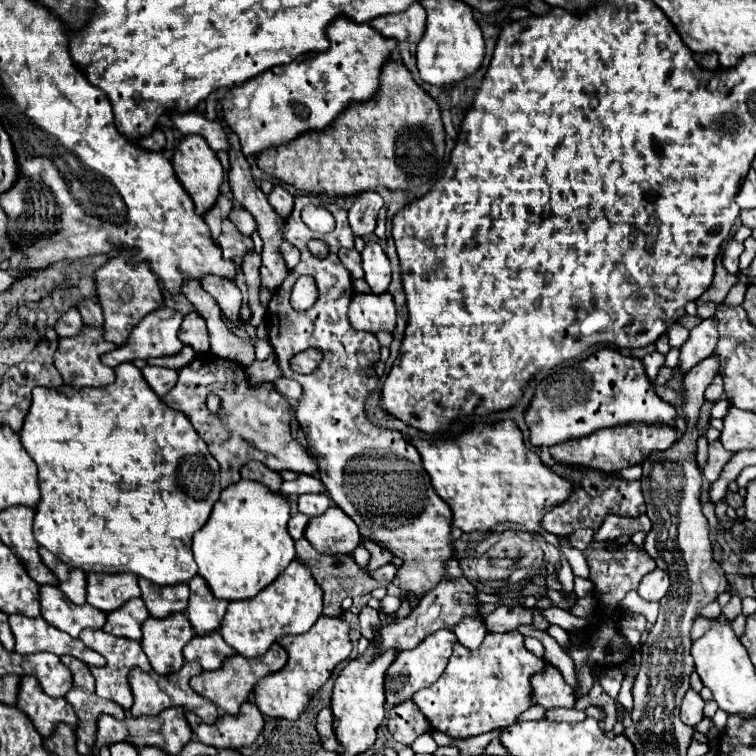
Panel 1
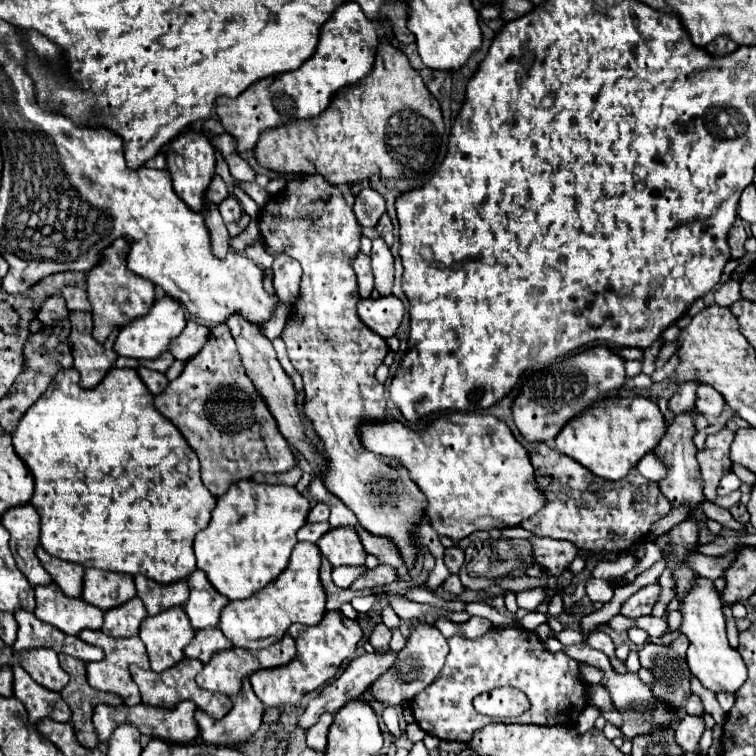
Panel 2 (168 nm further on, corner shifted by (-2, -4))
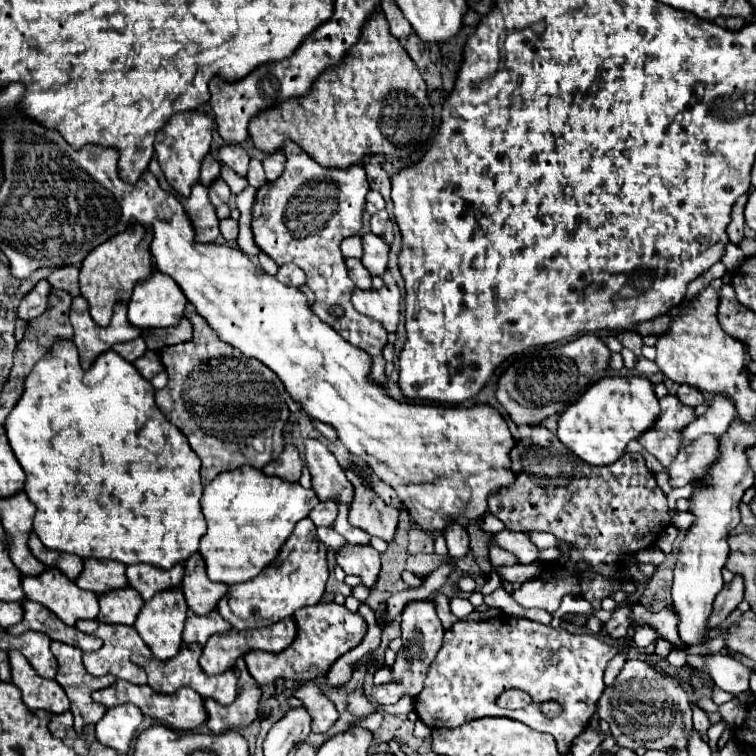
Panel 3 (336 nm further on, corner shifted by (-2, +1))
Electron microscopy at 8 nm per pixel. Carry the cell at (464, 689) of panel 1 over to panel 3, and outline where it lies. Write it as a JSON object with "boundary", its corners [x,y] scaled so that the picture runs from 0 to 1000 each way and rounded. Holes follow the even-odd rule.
{"boundary":[[[661,813],[653,819],[643,819],[643,821],[603,821],[598,827],[598,832],[593,832],[587,840],[585,858],[579,861],[574,877],[569,880],[558,917],[548,925],[550,927],[548,940],[566,962],[603,962],[603,959],[614,959],[624,951],[635,951],[635,948],[646,948],[646,946],[651,946],[651,948],[667,946],[667,948],[696,956],[706,967],[730,972],[738,983],[738,993],[743,993],[749,999],[749,996],[754,996],[757,980],[778,962],[778,956],[786,946],[786,935],[799,911],[796,896],[802,888],[802,880],[815,864],[817,864],[815,853],[810,856],[807,851],[799,851],[788,840],[780,840],[780,837],[757,840],[749,832],[730,832],[725,827],[717,827],[717,824],[709,824],[701,819],[690,819],[690,816],[664,816]],[[672,911],[688,911],[688,914],[698,917],[704,930],[685,940],[659,935],[656,933],[659,919],[664,919]],[[728,925],[738,927],[746,935],[746,940],[735,951],[722,951],[714,943],[714,930],[728,927]]]}

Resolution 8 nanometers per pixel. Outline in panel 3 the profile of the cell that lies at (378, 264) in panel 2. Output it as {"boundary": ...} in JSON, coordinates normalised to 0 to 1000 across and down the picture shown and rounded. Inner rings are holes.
{"boundary":[[[484,308],[479,311],[479,327],[481,327],[481,337],[479,337],[479,351],[489,358],[489,364],[505,364],[511,358],[511,348],[513,348],[513,332],[516,327],[508,321],[508,316],[503,316],[495,308]]]}

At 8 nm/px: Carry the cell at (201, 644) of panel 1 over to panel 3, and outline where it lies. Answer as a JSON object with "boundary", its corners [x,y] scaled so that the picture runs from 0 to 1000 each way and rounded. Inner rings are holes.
{"boundary":[[[278,808],[278,813],[251,813],[246,819],[246,829],[241,835],[241,845],[243,851],[265,851],[270,853],[275,848],[278,840],[286,837],[299,837],[304,835],[304,824],[299,824],[299,819],[294,819],[294,813],[288,813],[288,808]]]}

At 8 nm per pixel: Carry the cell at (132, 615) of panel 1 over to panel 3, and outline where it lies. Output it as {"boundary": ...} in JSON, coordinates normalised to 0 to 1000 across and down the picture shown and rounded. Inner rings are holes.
{"boundary":[[[167,776],[161,782],[146,782],[146,787],[132,787],[130,821],[175,827],[188,800],[190,800],[188,790],[175,776]]]}

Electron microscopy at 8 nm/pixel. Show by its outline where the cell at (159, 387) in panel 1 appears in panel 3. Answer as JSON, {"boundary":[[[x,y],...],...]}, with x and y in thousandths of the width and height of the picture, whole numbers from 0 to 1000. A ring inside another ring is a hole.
{"boundary":[[[193,464],[185,475],[180,475],[177,478],[177,485],[188,493],[188,499],[190,501],[201,501],[206,493],[212,493],[217,485],[214,485],[214,480],[212,480],[212,475],[209,475],[209,467],[206,464]]]}

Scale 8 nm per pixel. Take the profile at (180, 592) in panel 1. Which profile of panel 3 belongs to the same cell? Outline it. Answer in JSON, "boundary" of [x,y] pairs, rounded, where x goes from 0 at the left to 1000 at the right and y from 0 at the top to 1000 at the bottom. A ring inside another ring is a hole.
{"boundary":[[[193,745],[167,750],[167,763],[169,763],[172,776],[177,776],[190,795],[196,795],[209,782],[235,776],[241,771],[241,761],[243,761],[241,745],[235,745],[220,755],[214,755],[209,750],[198,750]]]}

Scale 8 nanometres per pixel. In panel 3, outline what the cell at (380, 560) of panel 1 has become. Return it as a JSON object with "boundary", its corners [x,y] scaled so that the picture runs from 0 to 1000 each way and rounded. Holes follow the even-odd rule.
{"boundary":[[[460,631],[471,647],[471,657],[463,668],[460,689],[468,697],[481,700],[489,708],[505,710],[508,716],[519,716],[526,694],[526,673],[516,671],[505,663],[505,657],[489,647],[474,631]]]}

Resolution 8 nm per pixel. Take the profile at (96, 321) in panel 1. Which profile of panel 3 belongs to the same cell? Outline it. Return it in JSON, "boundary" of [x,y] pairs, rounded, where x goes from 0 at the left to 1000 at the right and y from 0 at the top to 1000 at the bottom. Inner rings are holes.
{"boundary":[[[79,353],[63,364],[63,374],[74,382],[85,382],[93,390],[106,390],[103,382],[103,356],[101,353]]]}

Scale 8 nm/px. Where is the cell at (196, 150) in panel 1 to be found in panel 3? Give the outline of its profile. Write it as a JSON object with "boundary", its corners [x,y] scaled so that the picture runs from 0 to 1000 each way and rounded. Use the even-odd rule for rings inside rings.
{"boundary":[[[243,147],[233,149],[222,157],[222,163],[214,168],[212,181],[204,189],[204,202],[212,216],[212,224],[228,250],[233,250],[238,258],[251,258],[251,250],[257,242],[262,242],[265,234],[265,216],[270,205],[278,200],[280,189],[280,171],[283,157],[265,147]]]}

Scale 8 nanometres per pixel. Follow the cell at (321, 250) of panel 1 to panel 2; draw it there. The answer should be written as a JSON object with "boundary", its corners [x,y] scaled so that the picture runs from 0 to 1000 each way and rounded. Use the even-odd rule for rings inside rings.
{"boundary":[[[362,339],[362,349],[360,349],[360,373],[365,381],[365,392],[376,399],[376,402],[386,402],[392,389],[394,389],[394,378],[397,378],[397,349],[394,344],[389,344],[386,339]]]}

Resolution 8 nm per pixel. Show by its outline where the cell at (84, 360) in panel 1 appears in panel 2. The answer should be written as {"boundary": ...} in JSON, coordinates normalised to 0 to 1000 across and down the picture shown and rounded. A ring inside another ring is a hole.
{"boundary":[[[93,413],[93,458],[98,471],[98,487],[106,495],[106,511],[114,516],[127,513],[140,492],[153,479],[148,455],[130,455],[122,447],[122,418],[119,413]]]}

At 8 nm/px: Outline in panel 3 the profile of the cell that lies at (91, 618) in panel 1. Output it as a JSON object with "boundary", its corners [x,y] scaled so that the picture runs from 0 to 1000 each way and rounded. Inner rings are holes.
{"boundary":[[[61,750],[48,763],[29,763],[29,779],[34,792],[56,798],[87,827],[101,827],[103,819],[127,819],[132,806],[130,787],[108,782],[77,750]]]}

